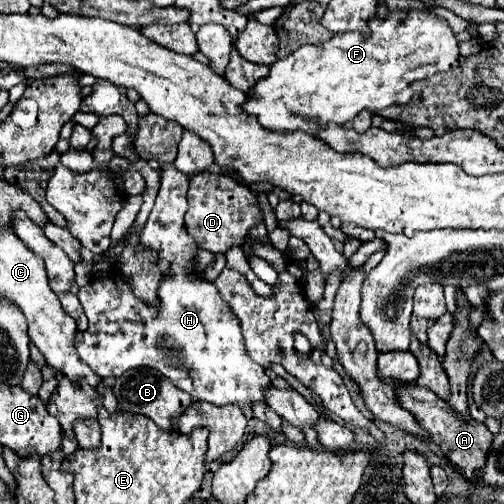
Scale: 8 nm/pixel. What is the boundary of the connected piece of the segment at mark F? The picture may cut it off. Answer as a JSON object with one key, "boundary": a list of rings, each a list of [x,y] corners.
{"boundary":[[[393,10],[385,18],[376,14],[369,20],[368,26],[371,30],[369,34],[335,34],[323,44],[301,46],[287,58],[277,60],[269,68],[269,76],[255,84],[255,96],[249,98],[243,108],[249,114],[255,114],[261,126],[269,130],[303,130],[307,134],[315,134],[317,128],[325,126],[327,122],[345,124],[353,120],[361,110],[375,112],[393,104],[407,104],[413,96],[413,82],[437,72],[447,72],[459,64],[459,40],[455,38],[447,20],[437,14],[429,14],[429,10]]]}

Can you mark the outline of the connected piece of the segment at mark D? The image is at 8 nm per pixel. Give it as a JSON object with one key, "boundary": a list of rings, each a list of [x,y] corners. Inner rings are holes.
{"boundary":[[[199,172],[189,178],[189,210],[185,214],[185,226],[197,240],[199,248],[209,252],[225,252],[235,244],[245,244],[249,228],[261,222],[261,210],[257,206],[257,194],[247,186],[237,184],[229,176]]]}

